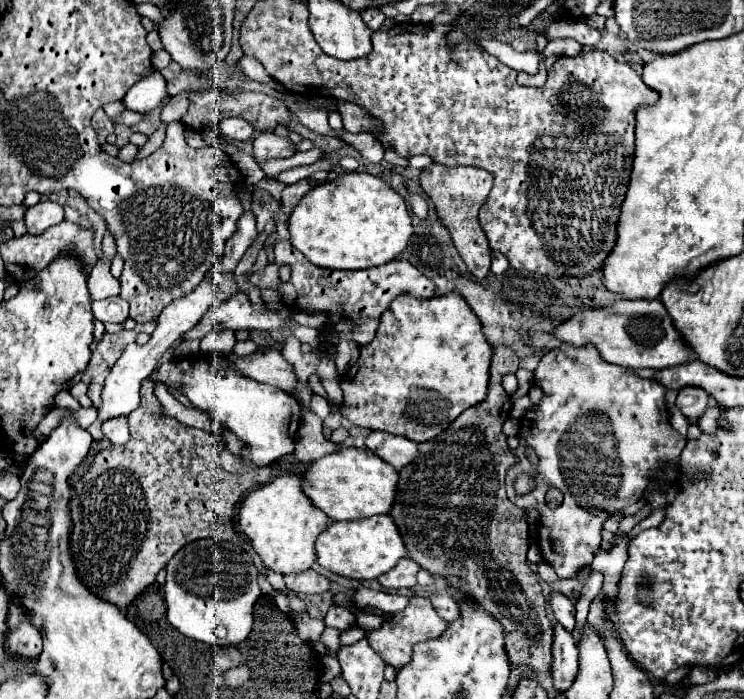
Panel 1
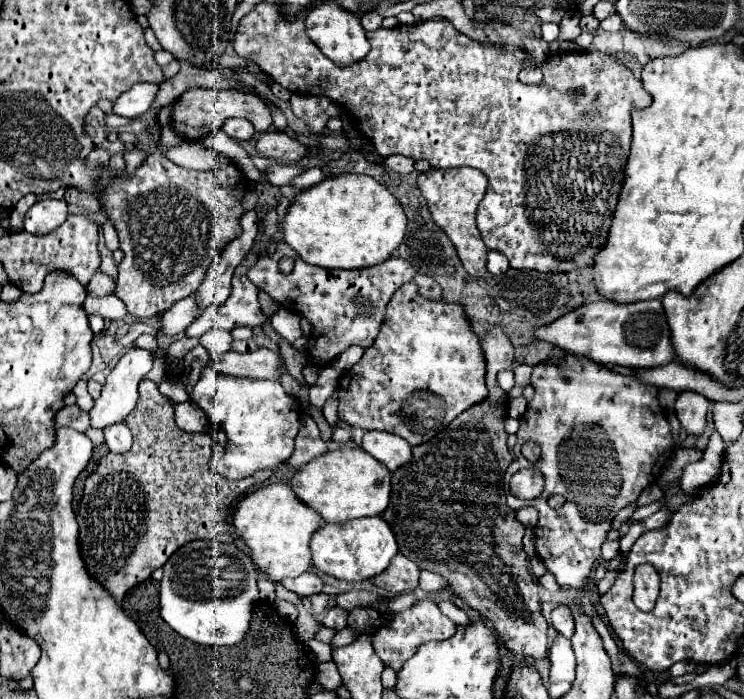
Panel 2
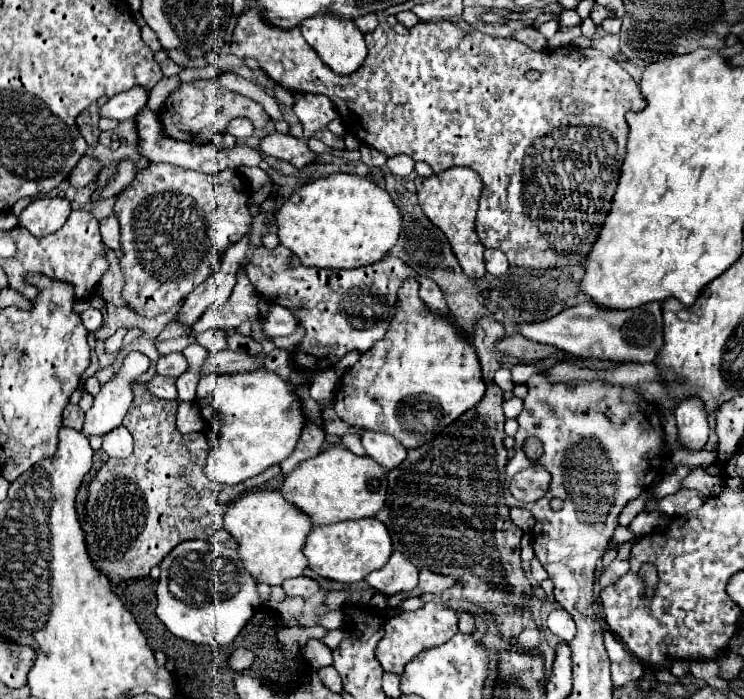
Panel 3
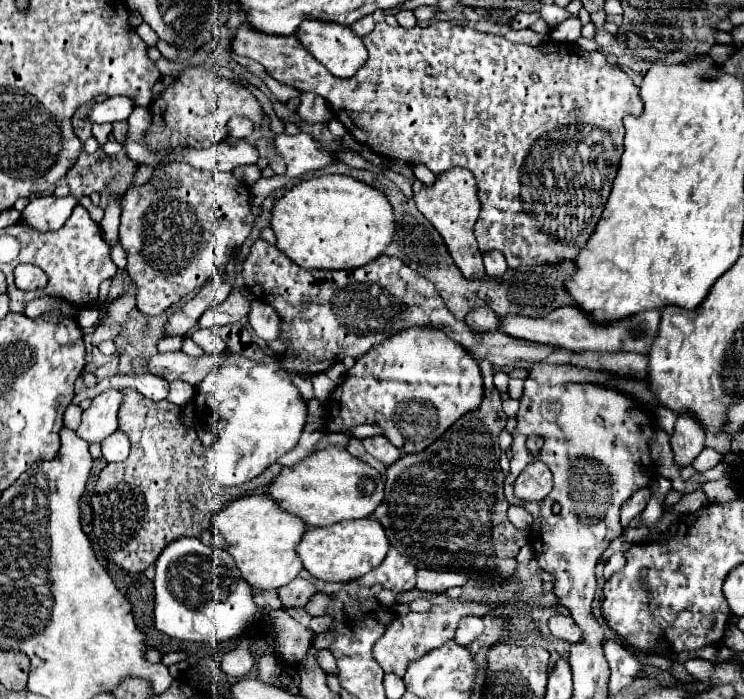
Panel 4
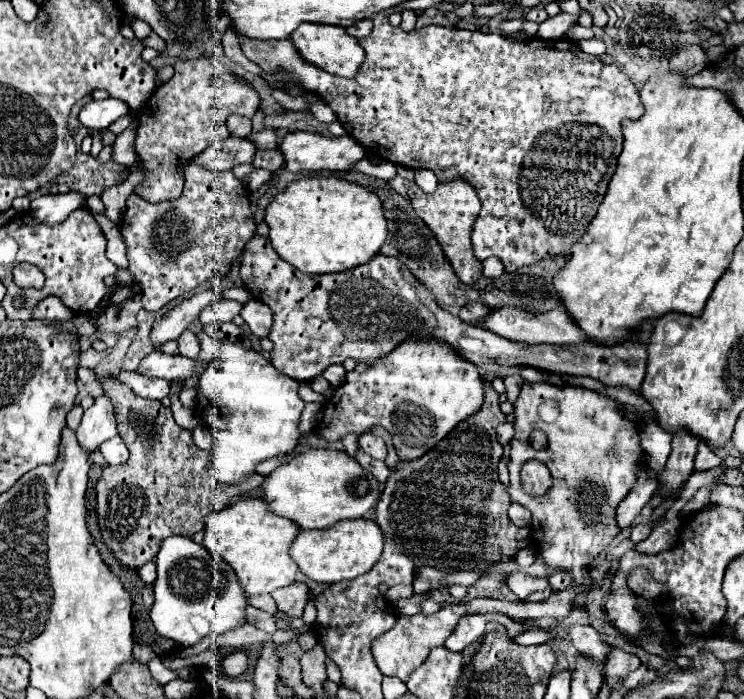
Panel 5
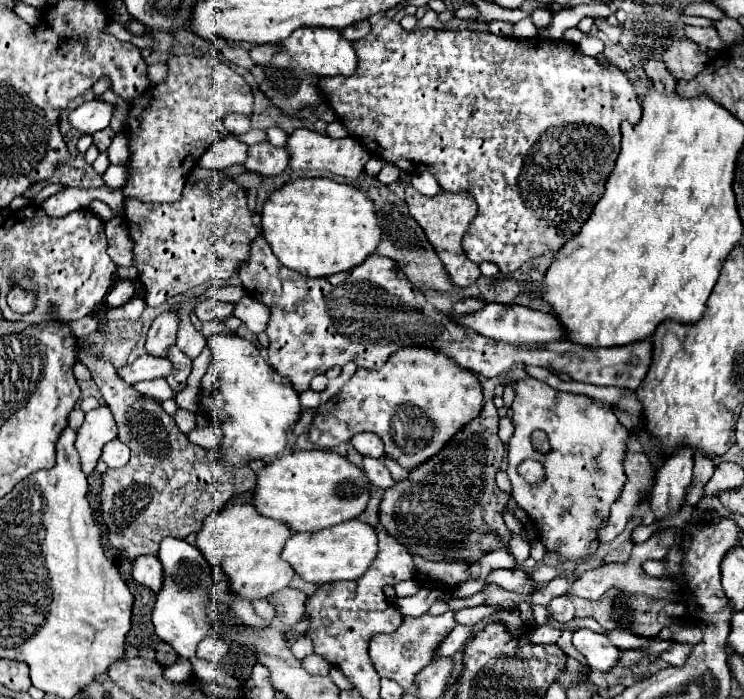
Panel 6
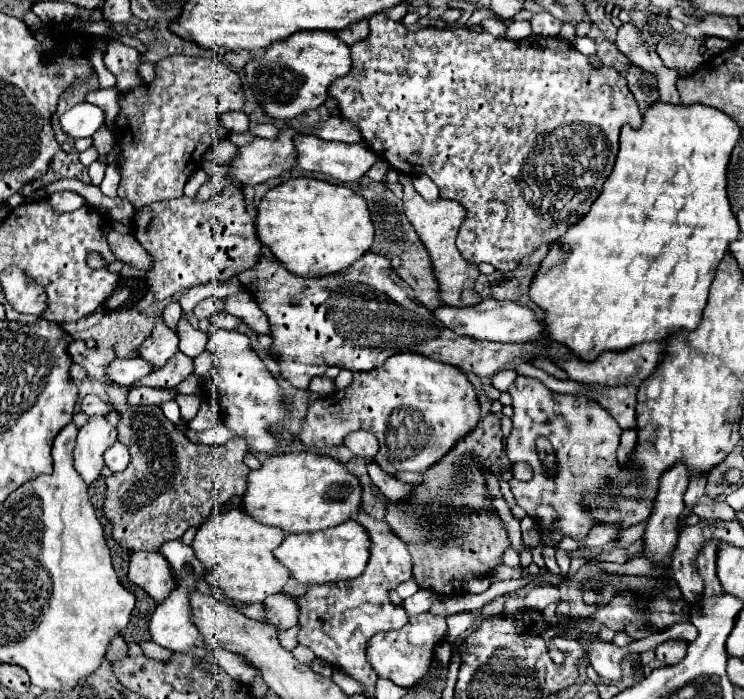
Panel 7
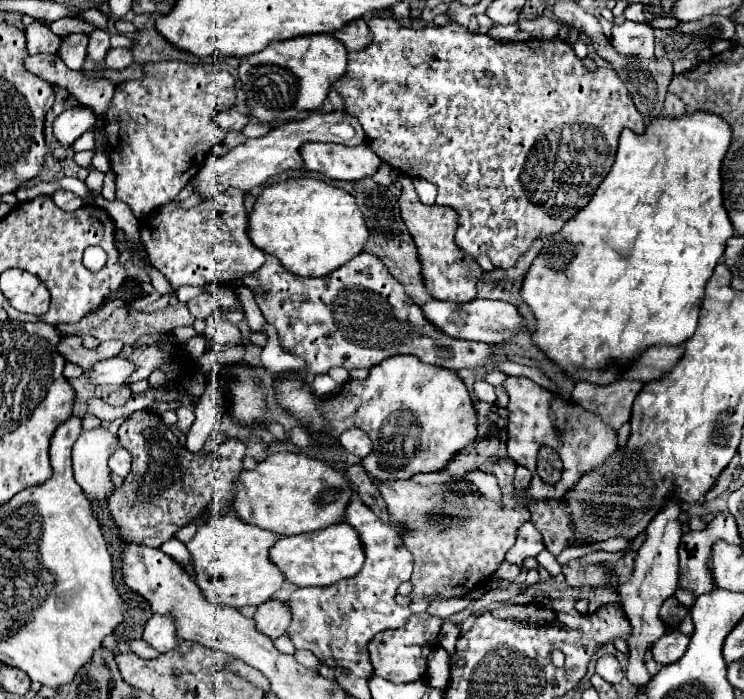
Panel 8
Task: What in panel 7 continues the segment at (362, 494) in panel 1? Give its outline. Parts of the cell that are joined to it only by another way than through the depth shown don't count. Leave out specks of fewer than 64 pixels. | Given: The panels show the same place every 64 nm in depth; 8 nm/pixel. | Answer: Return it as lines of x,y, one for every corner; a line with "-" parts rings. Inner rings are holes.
314,452
270,456
262,468
248,474
244,508
258,522
278,526
286,534
302,534
338,526
362,510
362,484
346,464

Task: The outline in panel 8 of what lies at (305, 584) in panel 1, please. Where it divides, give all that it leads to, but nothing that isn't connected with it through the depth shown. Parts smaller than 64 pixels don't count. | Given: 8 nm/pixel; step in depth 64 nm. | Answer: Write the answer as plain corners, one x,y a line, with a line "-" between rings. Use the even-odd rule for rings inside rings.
270,598
258,606
254,622
260,632
268,634
274,640
286,632
288,624
292,624
292,612
282,600

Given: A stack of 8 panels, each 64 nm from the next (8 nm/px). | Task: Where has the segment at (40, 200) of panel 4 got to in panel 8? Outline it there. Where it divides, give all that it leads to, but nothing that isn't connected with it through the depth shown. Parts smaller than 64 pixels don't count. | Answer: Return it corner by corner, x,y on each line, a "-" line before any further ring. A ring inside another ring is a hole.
64,190
56,192
56,194
52,196
52,200
54,200
54,204
56,204
58,208
68,210
68,212
78,210
78,208
82,206
82,198
78,198
78,196
76,196
76,194
72,194
72,192
64,192

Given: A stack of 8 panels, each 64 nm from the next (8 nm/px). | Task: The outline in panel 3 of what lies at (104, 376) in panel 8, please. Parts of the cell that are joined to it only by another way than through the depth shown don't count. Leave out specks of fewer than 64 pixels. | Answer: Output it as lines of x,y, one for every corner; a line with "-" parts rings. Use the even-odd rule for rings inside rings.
222,350
210,354
206,364
202,366
202,376
216,372
216,374
232,374
232,372
254,372
256,368
264,368
266,354
244,354
234,350
-
166,354
166,356
160,356
158,364
156,364
156,370
158,374
162,376
172,376
172,378
178,378
182,372
186,372
188,368
188,362
182,354

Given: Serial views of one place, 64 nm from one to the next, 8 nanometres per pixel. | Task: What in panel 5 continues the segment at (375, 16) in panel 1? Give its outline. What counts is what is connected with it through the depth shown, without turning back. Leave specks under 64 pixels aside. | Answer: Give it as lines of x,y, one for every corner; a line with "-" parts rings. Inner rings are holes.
368,18
368,20
358,20
356,24
348,26
346,32
348,32
350,36
354,36
354,38
364,38
364,36
368,36
368,34
372,32
372,20
370,20
370,18

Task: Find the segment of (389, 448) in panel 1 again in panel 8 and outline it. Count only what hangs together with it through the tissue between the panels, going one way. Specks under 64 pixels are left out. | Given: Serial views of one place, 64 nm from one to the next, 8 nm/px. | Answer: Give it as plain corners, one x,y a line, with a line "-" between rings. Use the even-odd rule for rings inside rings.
358,428
346,430
346,432
340,436
340,444
342,444
348,452
352,452
354,456
358,456
358,458
366,458
366,456
372,452
372,448
374,448
370,436
368,436
366,432
358,430

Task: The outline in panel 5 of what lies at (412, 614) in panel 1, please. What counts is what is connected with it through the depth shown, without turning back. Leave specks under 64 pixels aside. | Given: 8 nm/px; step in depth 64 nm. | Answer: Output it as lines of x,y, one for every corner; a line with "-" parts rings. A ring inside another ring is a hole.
474,598
474,600
466,600
466,602
458,602
458,604
442,604
440,610
436,614
430,614
430,616
426,616
426,614
398,616
394,628
372,642
372,654
376,658
376,664
384,676
398,676
400,680
406,682
408,674
424,662
428,652
446,642
446,638
454,632
458,620
464,614
490,614
490,612
502,612
502,614
508,614
514,618
526,618
526,616
542,618
546,614
544,610
540,610
540,602
512,604
512,602
494,600
494,598

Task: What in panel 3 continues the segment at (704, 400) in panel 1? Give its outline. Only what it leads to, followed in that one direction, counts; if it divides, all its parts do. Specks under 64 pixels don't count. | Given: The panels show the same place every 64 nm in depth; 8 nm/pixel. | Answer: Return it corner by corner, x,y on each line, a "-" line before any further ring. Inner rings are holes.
698,396
682,398
674,410
680,442
692,450
700,450
708,440
708,416
704,402

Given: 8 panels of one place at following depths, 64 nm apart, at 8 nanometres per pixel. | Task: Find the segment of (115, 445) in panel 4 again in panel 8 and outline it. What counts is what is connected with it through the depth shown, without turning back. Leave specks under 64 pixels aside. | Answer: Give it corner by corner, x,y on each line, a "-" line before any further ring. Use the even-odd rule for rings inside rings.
116,448
116,452
110,456
110,460
108,460
108,466
110,466
110,470
114,472
114,474
118,474
118,476
126,476
128,472
130,472
130,460
132,460
132,456
130,456
130,452
128,450
124,450
124,448

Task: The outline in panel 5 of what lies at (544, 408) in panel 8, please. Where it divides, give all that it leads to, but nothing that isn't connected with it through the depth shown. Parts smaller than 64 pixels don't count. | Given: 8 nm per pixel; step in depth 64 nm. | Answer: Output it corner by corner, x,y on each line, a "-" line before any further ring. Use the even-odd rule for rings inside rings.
524,382
522,384
522,392
518,396
518,400
514,402
516,410
516,424
514,424
514,438
510,442
510,462
508,462
508,470
510,470
510,486
508,486
508,494
512,498
512,502
522,504
524,508
528,508
532,512
532,540
534,546
544,562
544,566
548,570
558,570
558,572
566,572
572,576
572,588
578,588
578,596
574,600
574,610
584,610
584,602
588,600
588,594
592,590
592,578
590,578
590,564
598,558
598,554
602,550
608,548
608,544
620,534
620,526
616,524
616,508
618,504
624,500
624,496
628,496
628,492
632,490
632,486
638,480
638,472
646,468
646,458
644,458
644,448
640,444
640,430
634,422
630,422
622,410
620,404
600,392
588,390
588,388
580,388
580,386
562,386
562,388
554,388
552,396
548,396
546,400
554,404
556,418
552,422
544,420
538,412
538,404
540,400
544,402
542,396
536,394
538,384
530,384
-
532,430
542,430
548,436
548,448
542,452
536,452
530,448
528,444
528,436
-
528,460
542,460
546,462
548,470
552,472
552,488
542,496
542,498
532,498
526,496
520,488
518,488
518,474
520,468
524,466
524,462

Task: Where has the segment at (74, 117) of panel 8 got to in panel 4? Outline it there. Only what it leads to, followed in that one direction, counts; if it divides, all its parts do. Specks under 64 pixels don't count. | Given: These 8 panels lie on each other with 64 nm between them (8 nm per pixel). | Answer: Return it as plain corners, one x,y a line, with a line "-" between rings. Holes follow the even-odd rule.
114,96
114,98
106,98
104,102
96,102
88,118
98,124
120,122
120,120
128,120
128,116
132,114
132,108
134,104
130,96

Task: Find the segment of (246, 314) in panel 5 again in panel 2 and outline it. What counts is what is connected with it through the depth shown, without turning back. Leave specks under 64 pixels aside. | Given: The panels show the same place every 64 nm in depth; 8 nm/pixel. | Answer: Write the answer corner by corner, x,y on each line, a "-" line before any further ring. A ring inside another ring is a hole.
280,308
274,316
272,316
272,326
274,326
274,330
278,332
278,334
282,334
290,344
292,342
296,342
298,338
306,338
308,340
308,336
302,332
302,328
300,328
300,318
292,312
292,310
288,310
288,308

